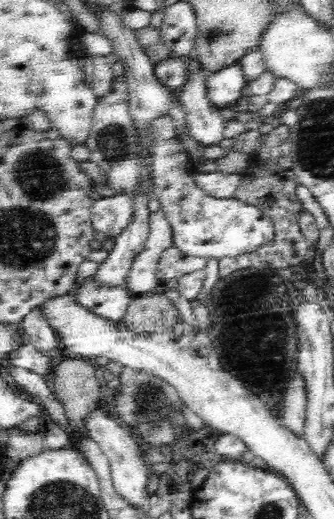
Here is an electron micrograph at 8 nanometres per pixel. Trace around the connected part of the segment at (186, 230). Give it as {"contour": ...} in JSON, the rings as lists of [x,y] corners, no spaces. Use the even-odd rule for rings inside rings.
{"contour":[[[170,115],[153,118],[147,133],[151,139],[149,155],[154,194],[160,200],[172,228],[174,245],[179,250],[206,260],[236,257],[257,250],[273,238],[273,221],[257,207],[231,198],[213,198],[195,184],[193,174],[197,171],[185,154],[177,149],[177,128]]]}

